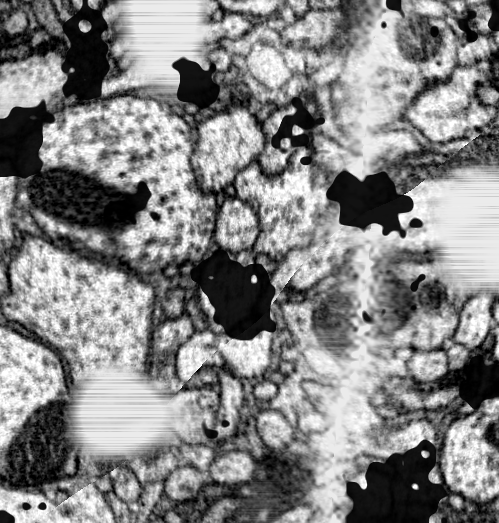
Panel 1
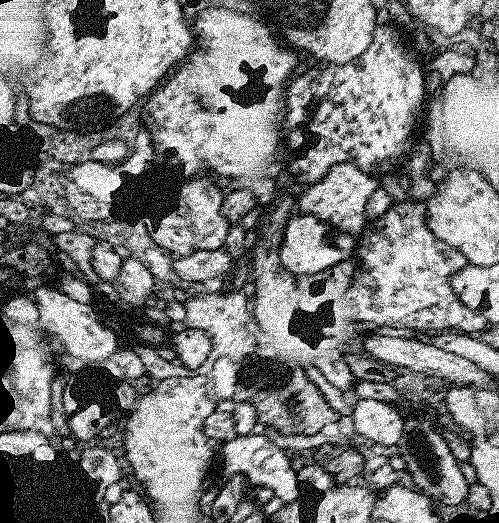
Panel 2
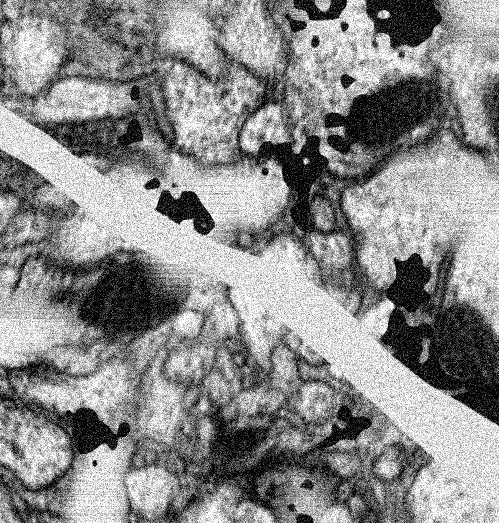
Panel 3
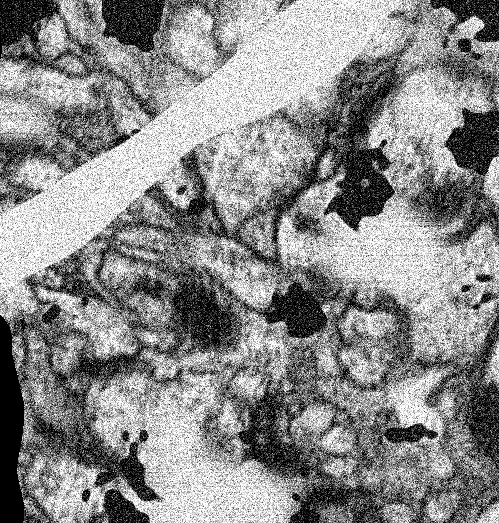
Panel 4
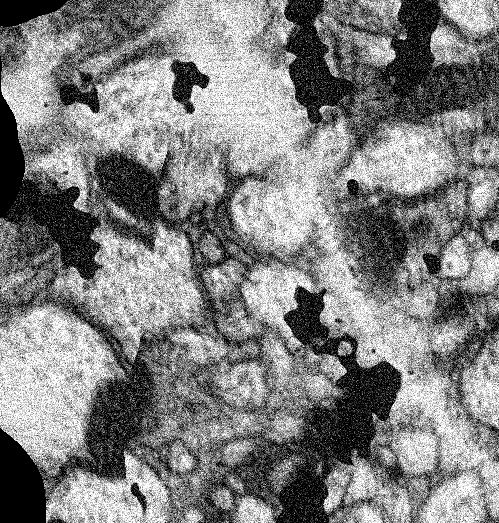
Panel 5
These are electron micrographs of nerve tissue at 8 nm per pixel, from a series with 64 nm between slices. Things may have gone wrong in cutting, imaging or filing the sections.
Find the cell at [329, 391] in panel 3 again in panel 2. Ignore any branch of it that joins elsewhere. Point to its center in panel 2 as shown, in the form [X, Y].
[106, 258]

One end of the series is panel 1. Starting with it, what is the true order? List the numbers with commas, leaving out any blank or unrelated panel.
1, 5, 3, 4, 2

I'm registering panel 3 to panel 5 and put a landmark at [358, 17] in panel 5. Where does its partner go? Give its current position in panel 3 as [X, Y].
[136, 67]

